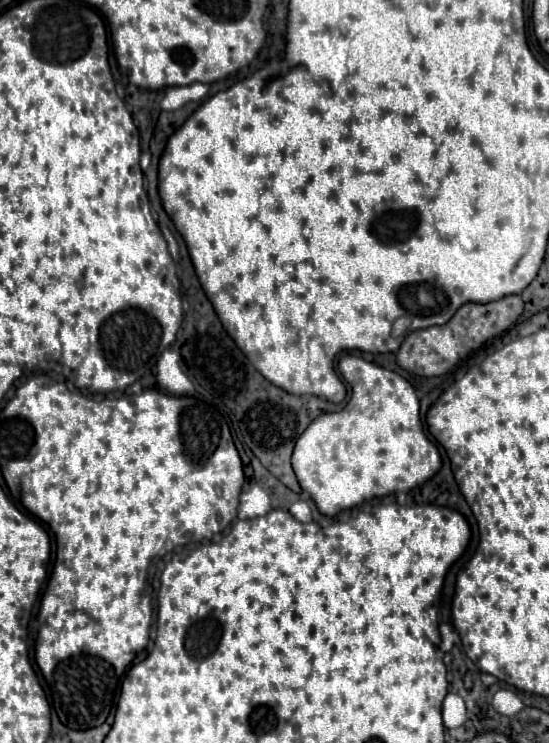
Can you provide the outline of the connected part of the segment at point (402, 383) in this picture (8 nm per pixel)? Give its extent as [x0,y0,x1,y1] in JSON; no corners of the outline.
[291,355,441,515]

